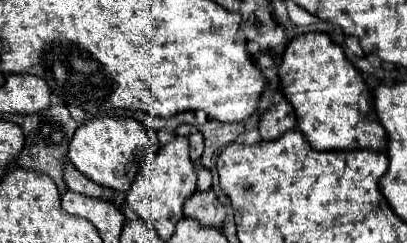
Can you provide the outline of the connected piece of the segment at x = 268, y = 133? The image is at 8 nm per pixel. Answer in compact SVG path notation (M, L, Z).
M285 100L269 106L259 120L259 134L263 140L275 140L291 128L295 128L295 112Z

